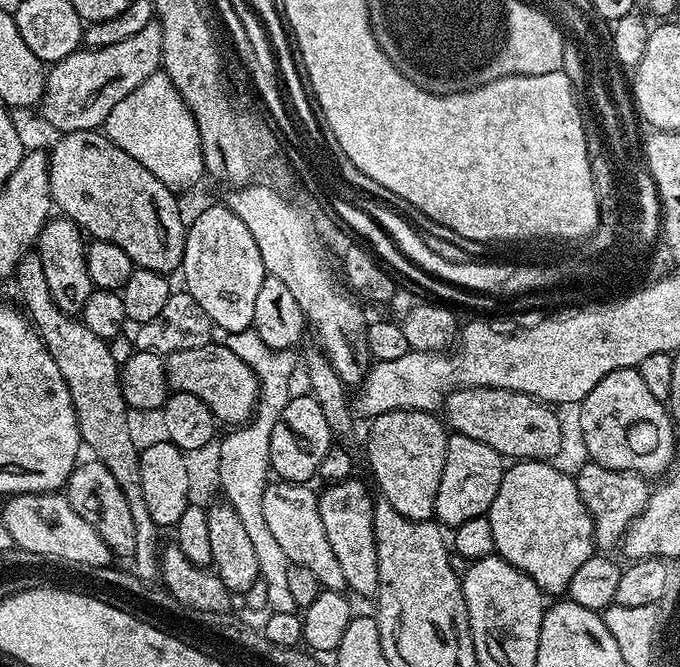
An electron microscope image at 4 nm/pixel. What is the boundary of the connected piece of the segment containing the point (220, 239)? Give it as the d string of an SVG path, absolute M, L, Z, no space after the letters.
M223 203L202 209L193 220L191 217L184 234L183 272L183 287L194 298L194 302L206 310L215 327L237 332L252 326L256 296L266 275L262 254L258 254L258 242L254 242L254 234L246 230L242 218L238 218L238 214L231 212Z

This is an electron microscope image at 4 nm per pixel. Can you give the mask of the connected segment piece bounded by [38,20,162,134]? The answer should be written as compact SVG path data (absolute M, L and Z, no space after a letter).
M153 20L145 28L133 34L130 38L124 38L113 45L102 45L100 47L81 47L72 52L65 60L60 60L47 69L44 78L44 97L40 99L38 112L44 115L44 120L52 128L57 128L57 133L77 132L78 130L96 130L107 120L110 110L126 98L146 78L150 77L161 67L162 32L159 21Z

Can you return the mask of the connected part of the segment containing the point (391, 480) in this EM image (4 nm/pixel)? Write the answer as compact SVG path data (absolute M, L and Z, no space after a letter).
M394 410L371 421L372 429L368 432L368 464L372 467L372 476L380 487L379 495L402 518L411 520L430 520L436 515L438 486L442 482L442 470L446 466L449 429L442 423L439 415L418 410Z

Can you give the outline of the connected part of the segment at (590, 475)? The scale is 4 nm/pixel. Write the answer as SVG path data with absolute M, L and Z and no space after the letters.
M584 462L574 479L582 502L592 519L592 539L595 547L600 550L619 549L628 527L634 522L634 518L644 509L644 503L650 495L650 484L645 477L637 472L623 472L622 470L610 470L606 466L598 466L591 462Z

